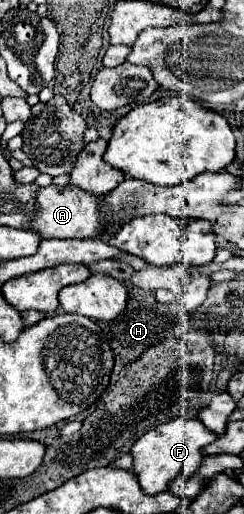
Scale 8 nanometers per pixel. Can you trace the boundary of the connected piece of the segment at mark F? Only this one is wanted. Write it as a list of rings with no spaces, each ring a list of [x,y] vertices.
[[[178,417],[174,421],[168,421],[164,425],[158,425],[156,429],[150,429],[144,433],[132,447],[130,455],[134,459],[134,475],[138,477],[140,489],[146,495],[156,495],[168,489],[168,485],[180,475],[194,475],[196,469],[202,463],[202,449],[212,443],[216,435],[206,429],[198,419],[192,417]]]

